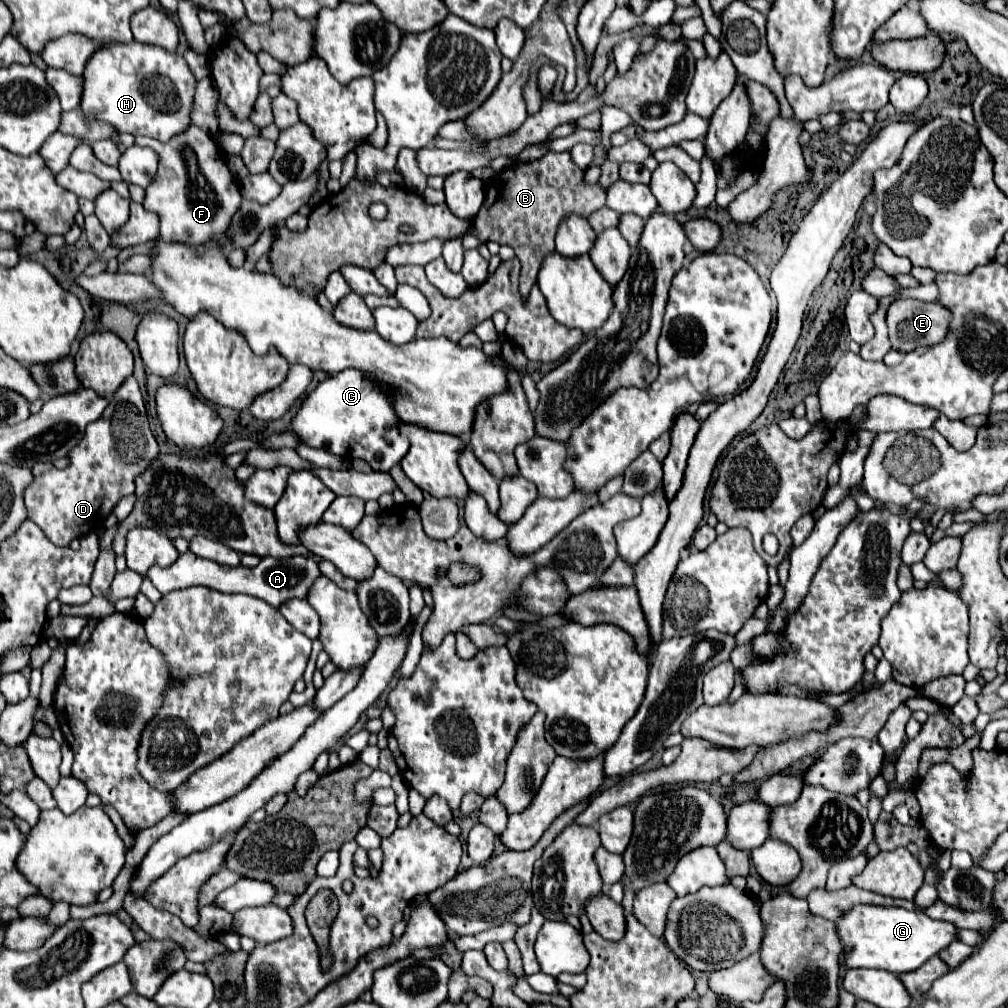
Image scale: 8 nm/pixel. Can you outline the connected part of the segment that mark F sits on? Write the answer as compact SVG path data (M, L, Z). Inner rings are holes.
M190 125L188 131L172 137L168 143L150 137L136 137L136 143L160 155L158 175L146 187L144 207L160 215L160 237L166 239L166 243L196 245L228 227L240 207L242 195L238 191L238 179L228 169L226 153L206 131Z

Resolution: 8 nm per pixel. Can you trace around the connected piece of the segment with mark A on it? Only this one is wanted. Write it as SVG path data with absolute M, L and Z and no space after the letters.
M184 553L180 555L170 567L162 569L162 567L150 567L150 571L146 573L146 577L152 581L152 585L162 593L170 593L170 591L178 591L178 589L186 589L186 587L194 587L194 585L204 585L222 593L244 593L244 595L252 595L258 599L264 599L266 603L278 607L284 601L298 597L304 599L308 587L312 585L312 581L320 575L318 563L312 557L302 557L302 555L294 555L294 557L286 557L286 559L274 559L274 557L264 557L256 567L226 567L226 565L218 565L214 561L196 557L194 553Z

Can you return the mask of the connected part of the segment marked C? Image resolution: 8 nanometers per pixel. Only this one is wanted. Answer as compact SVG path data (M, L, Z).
M344 369L330 379L322 381L302 403L298 415L292 421L292 431L302 437L302 443L314 447L314 449L324 449L328 453L340 455L340 457L358 457L364 459L374 471L390 471L394 465L402 461L406 455L410 443L400 435L400 419L394 411L394 399L392 393L378 383L372 375L362 373L358 369Z

